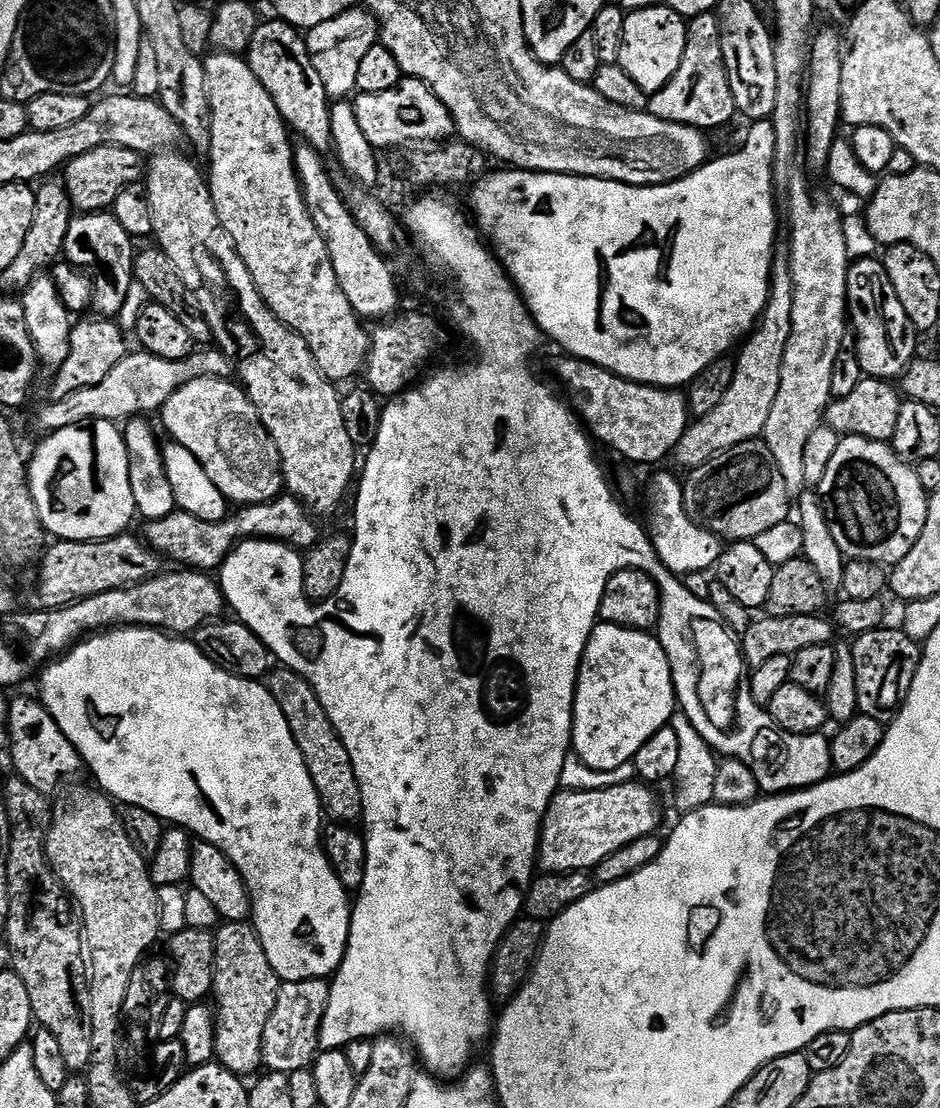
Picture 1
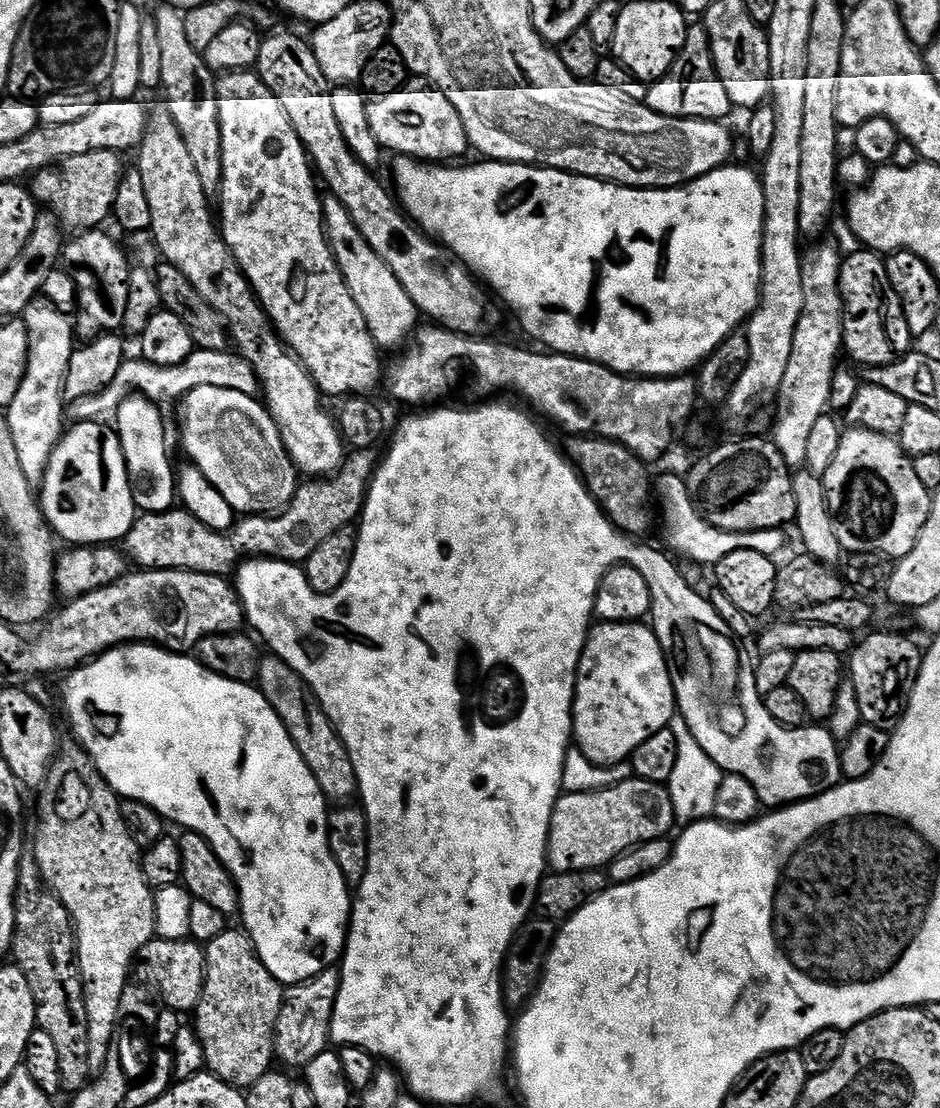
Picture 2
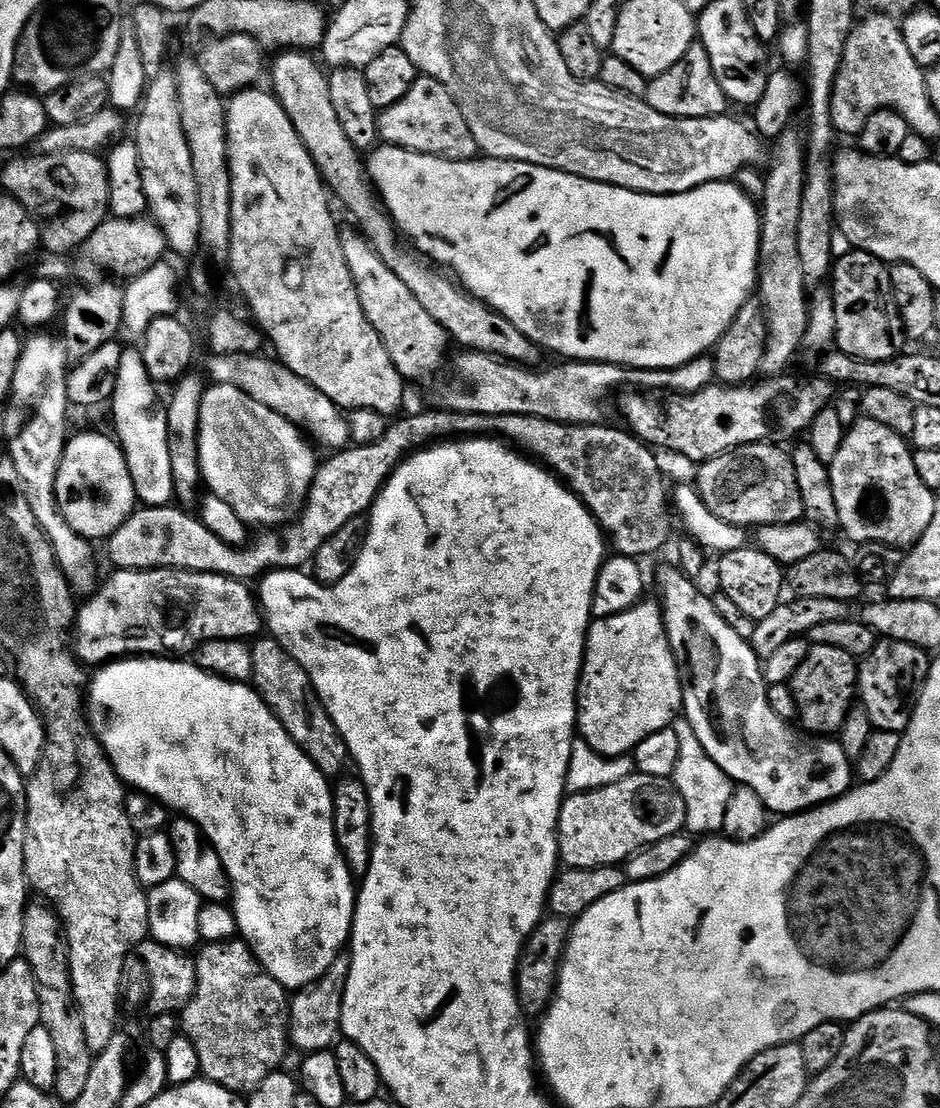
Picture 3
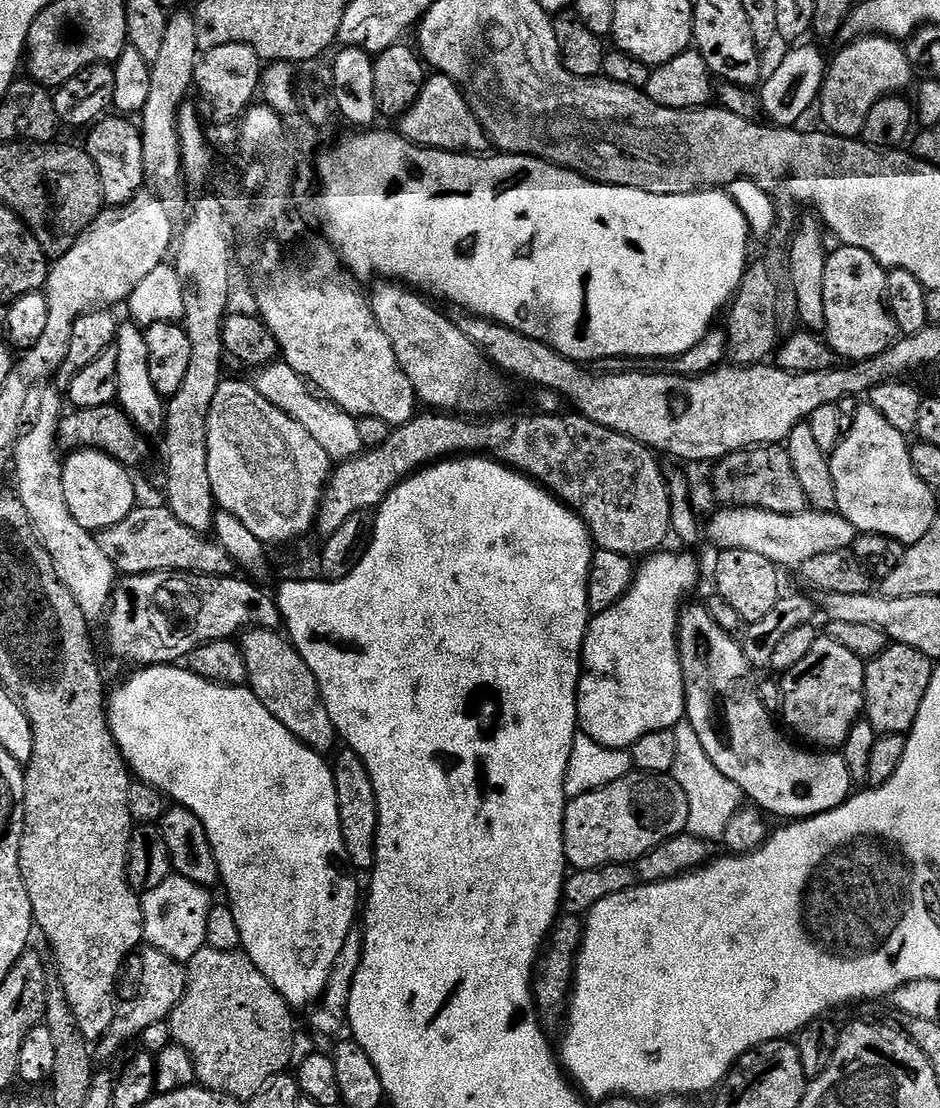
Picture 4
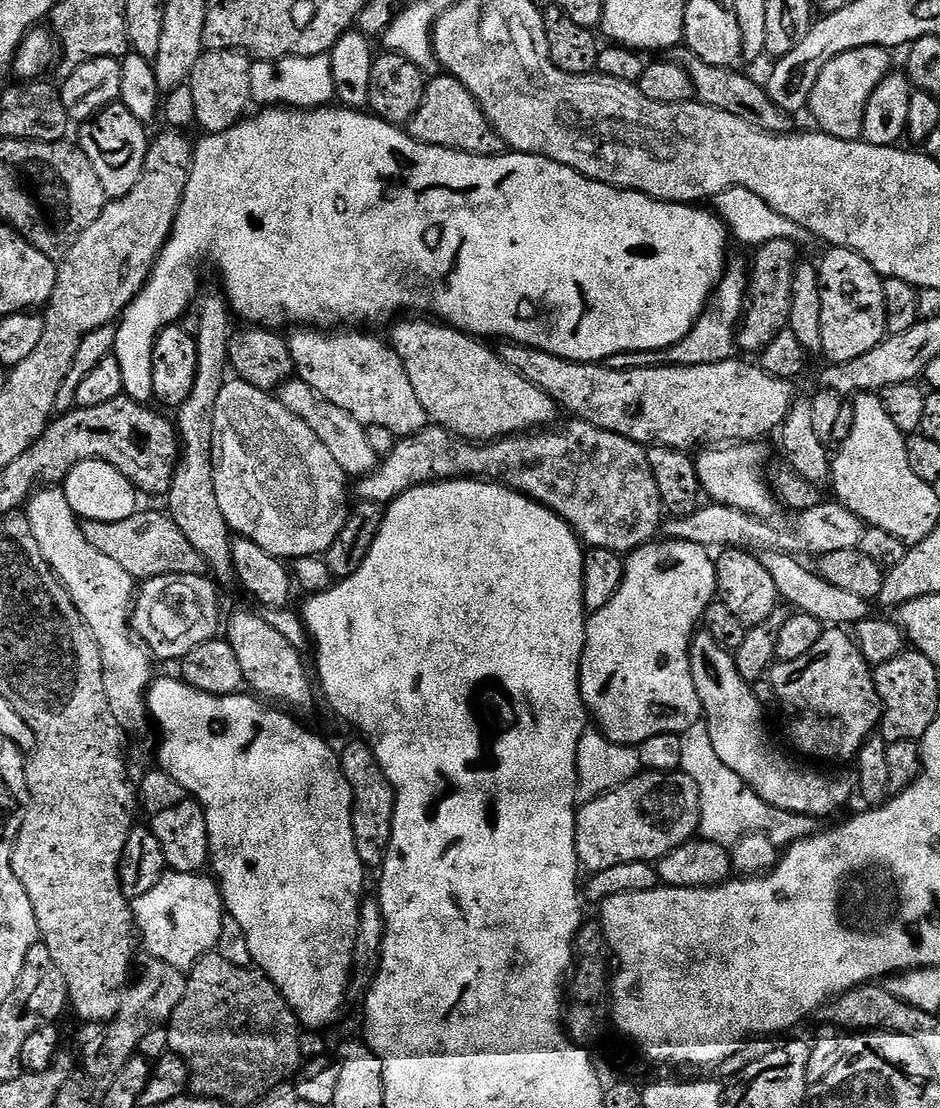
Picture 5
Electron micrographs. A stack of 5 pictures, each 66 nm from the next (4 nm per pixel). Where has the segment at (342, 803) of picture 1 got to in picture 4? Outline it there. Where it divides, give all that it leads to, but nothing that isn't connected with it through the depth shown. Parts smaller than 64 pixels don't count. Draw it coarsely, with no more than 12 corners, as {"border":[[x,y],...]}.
{"border":[[249,628],[247,687],[306,747],[338,744],[320,687],[287,635]]}

